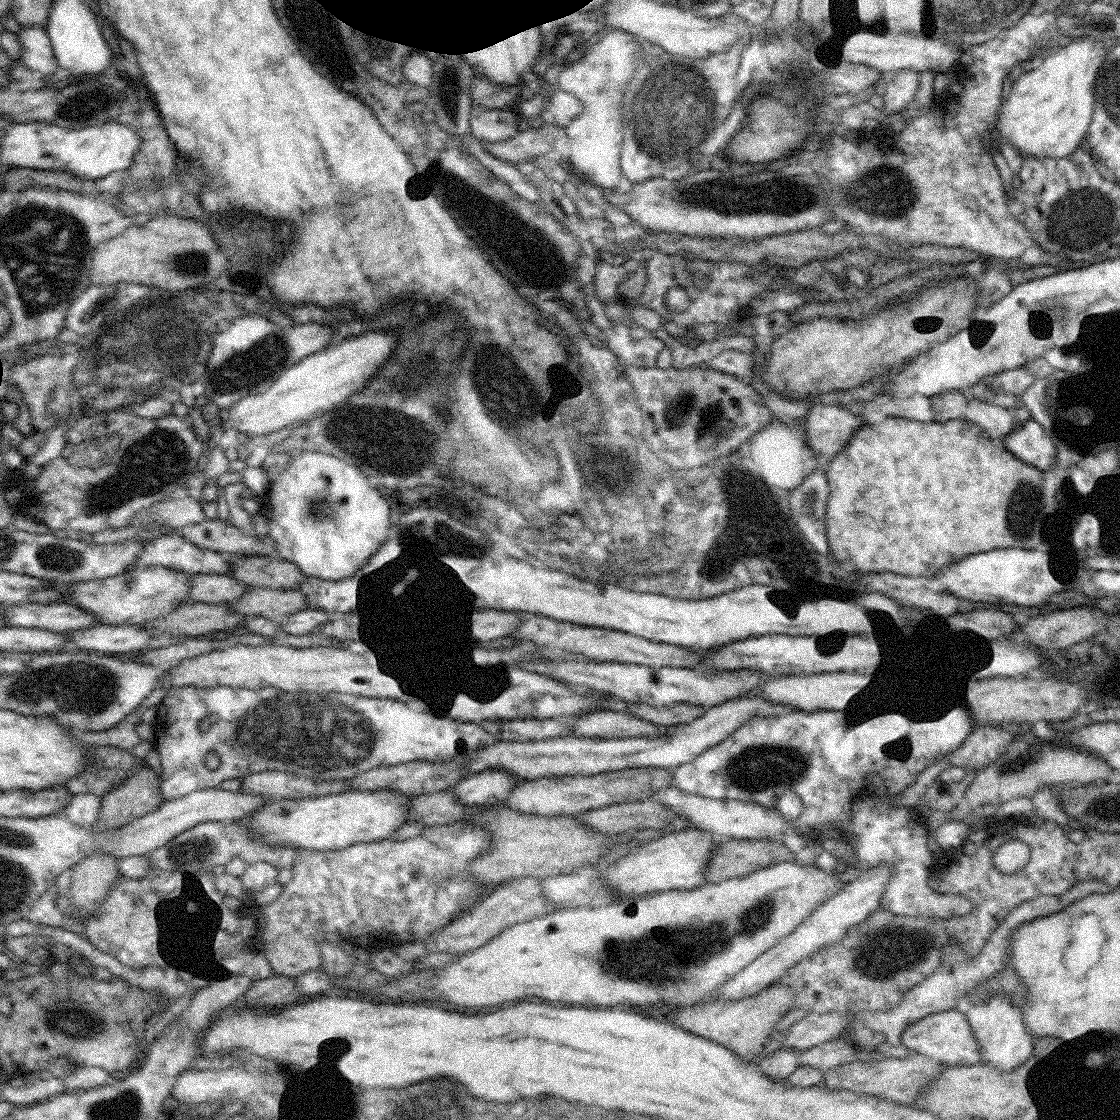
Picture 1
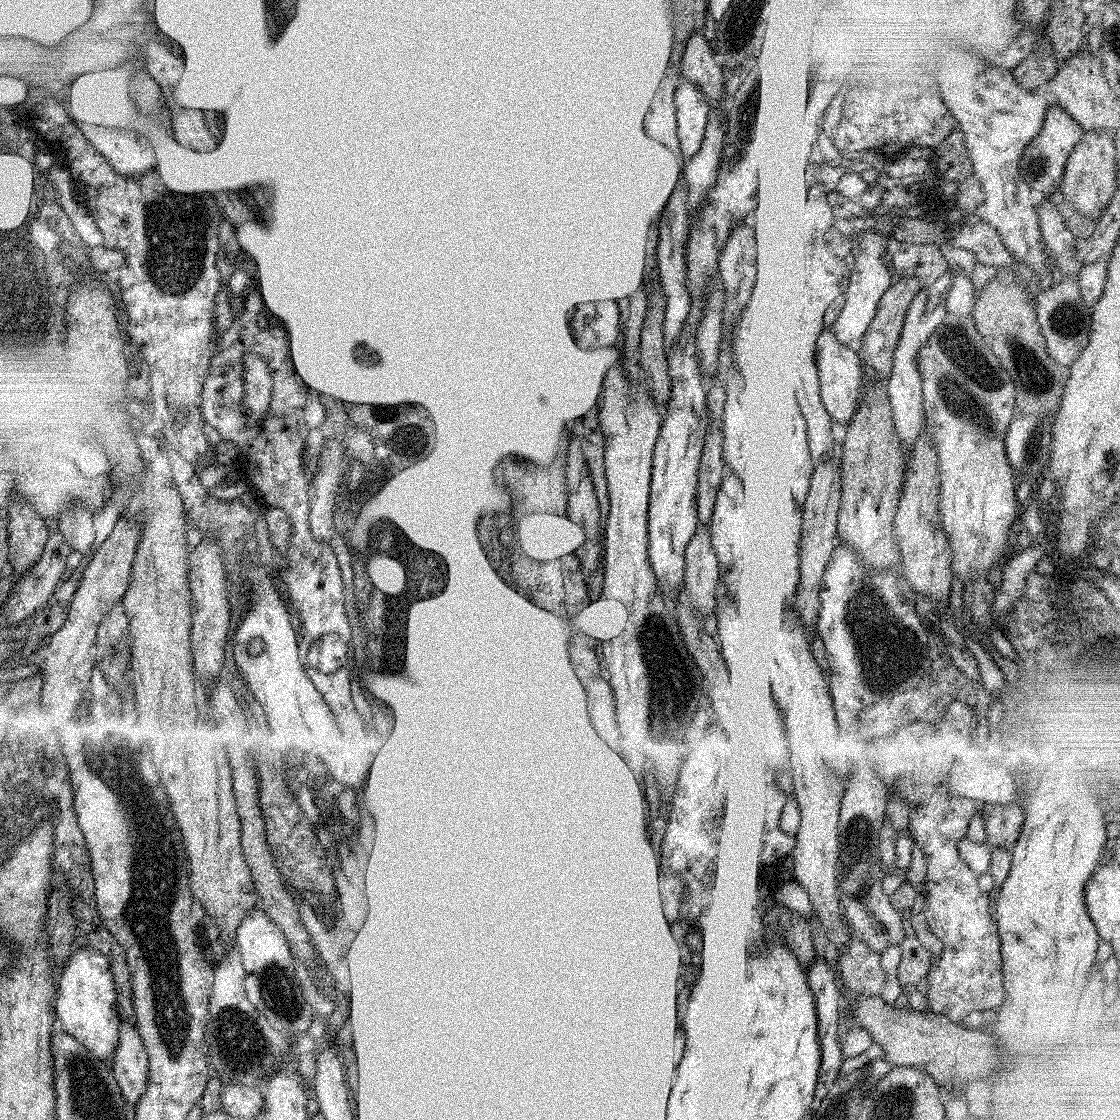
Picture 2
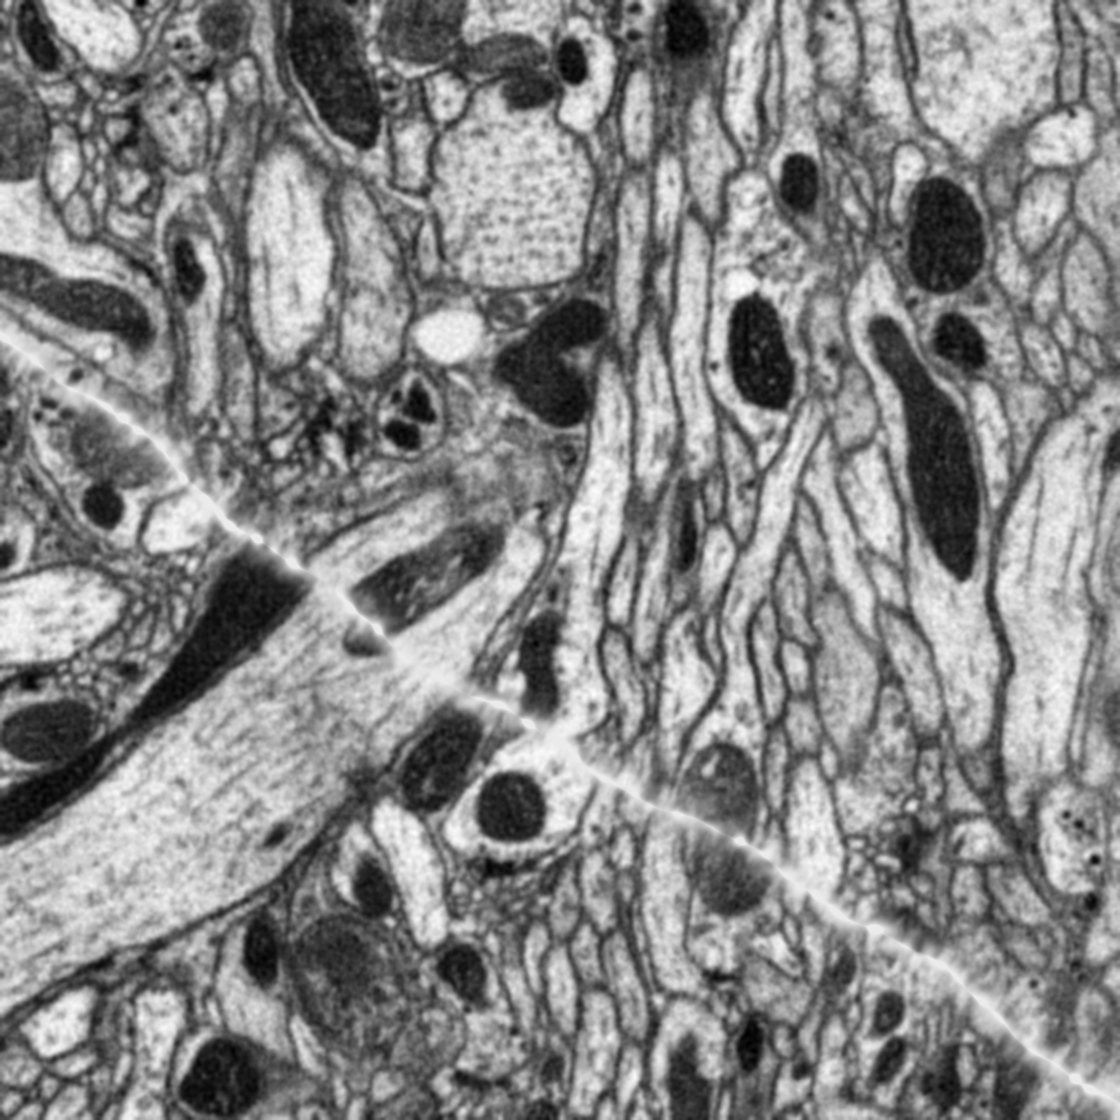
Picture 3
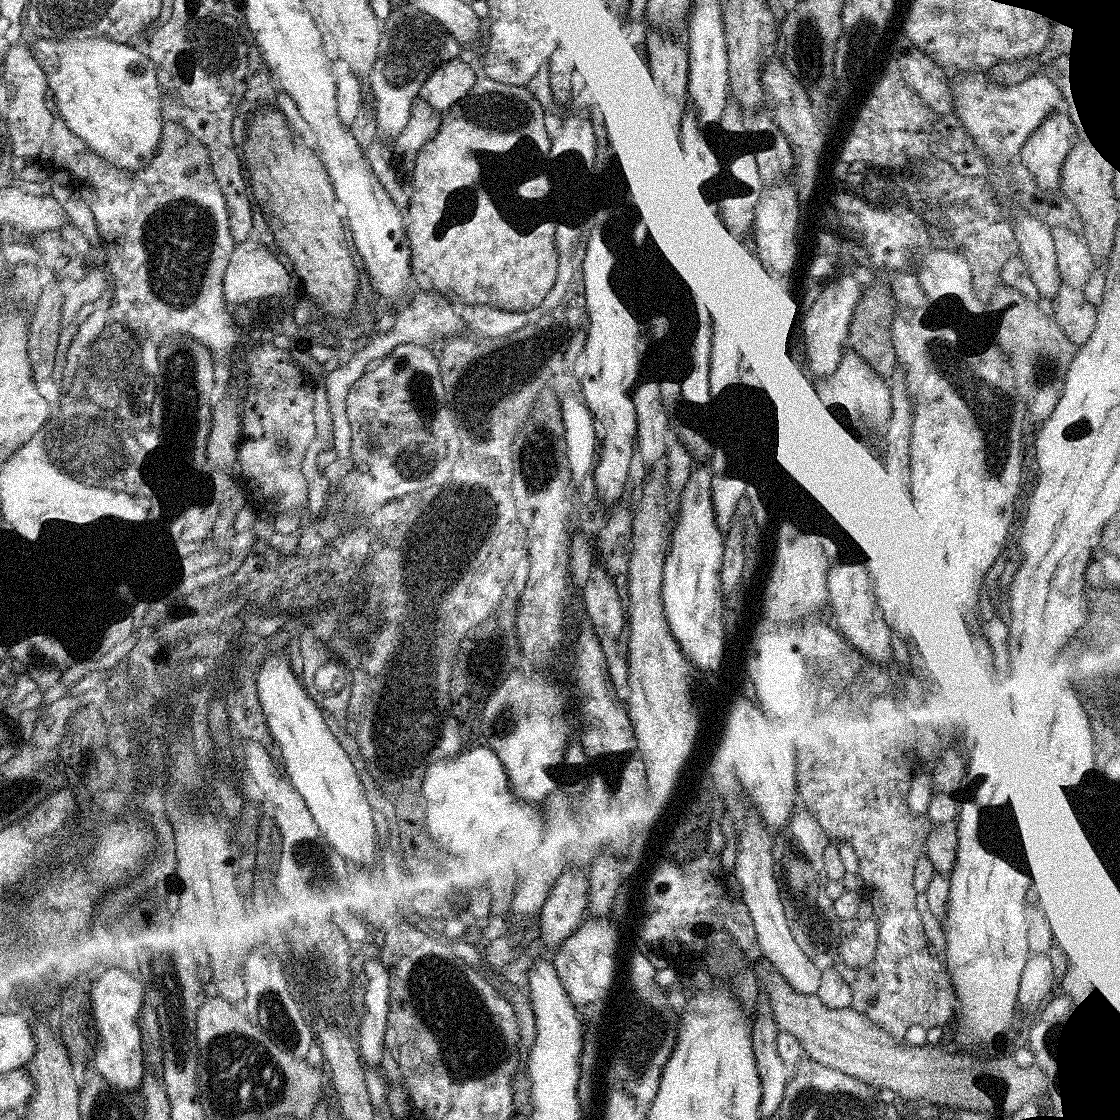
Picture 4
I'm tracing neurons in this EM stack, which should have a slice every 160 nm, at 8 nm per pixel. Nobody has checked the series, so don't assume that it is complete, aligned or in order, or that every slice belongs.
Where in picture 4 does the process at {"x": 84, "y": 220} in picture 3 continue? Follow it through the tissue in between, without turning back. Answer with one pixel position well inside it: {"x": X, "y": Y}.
{"x": 45, "y": 330}

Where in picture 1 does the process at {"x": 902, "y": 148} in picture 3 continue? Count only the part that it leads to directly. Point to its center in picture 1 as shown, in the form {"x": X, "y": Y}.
{"x": 824, "y": 757}

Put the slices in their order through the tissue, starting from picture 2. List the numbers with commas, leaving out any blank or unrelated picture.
2, 4, 1, 3

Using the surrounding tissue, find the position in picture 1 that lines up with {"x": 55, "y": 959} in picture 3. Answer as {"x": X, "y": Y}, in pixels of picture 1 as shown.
{"x": 152, "y": 57}

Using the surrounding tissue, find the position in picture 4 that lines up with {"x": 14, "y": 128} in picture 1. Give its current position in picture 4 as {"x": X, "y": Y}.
{"x": 108, "y": 1104}

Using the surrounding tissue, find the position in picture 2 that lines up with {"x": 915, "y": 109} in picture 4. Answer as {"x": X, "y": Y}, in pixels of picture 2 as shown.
{"x": 933, "y": 130}

